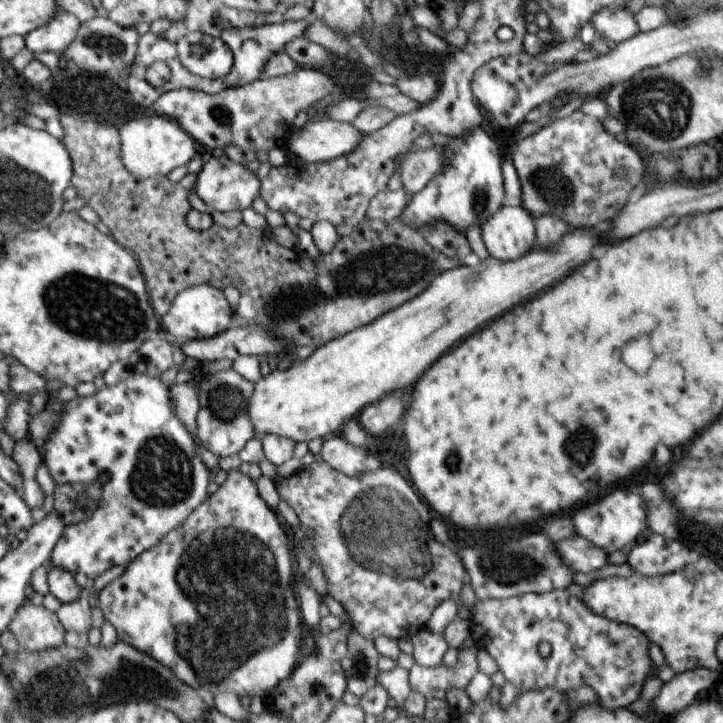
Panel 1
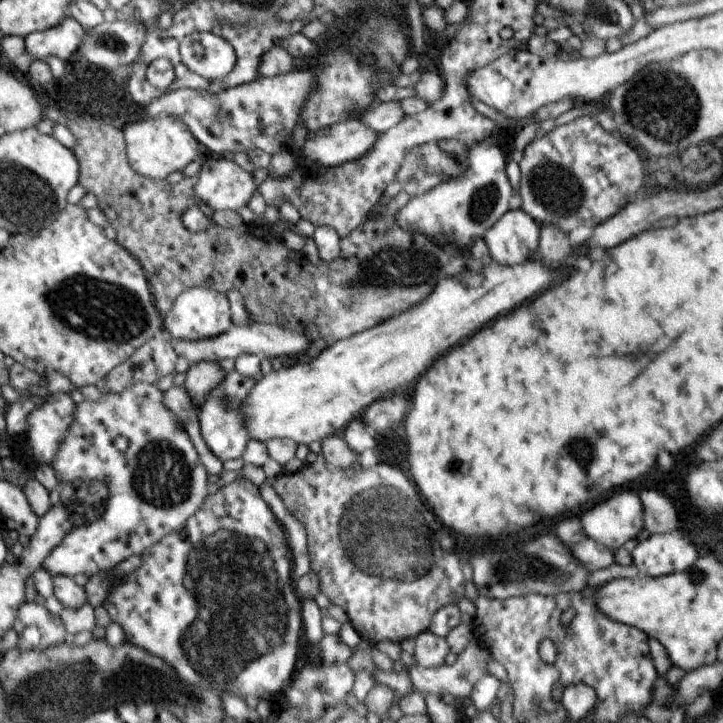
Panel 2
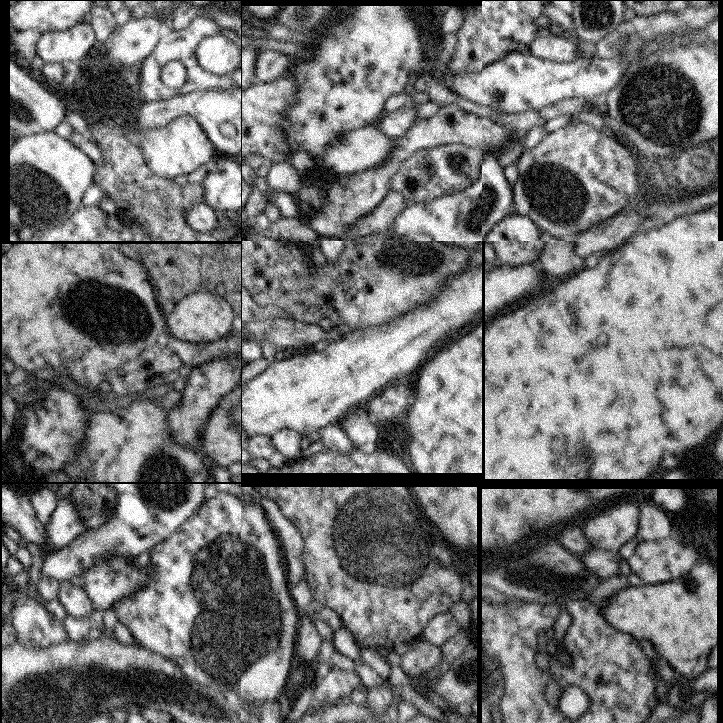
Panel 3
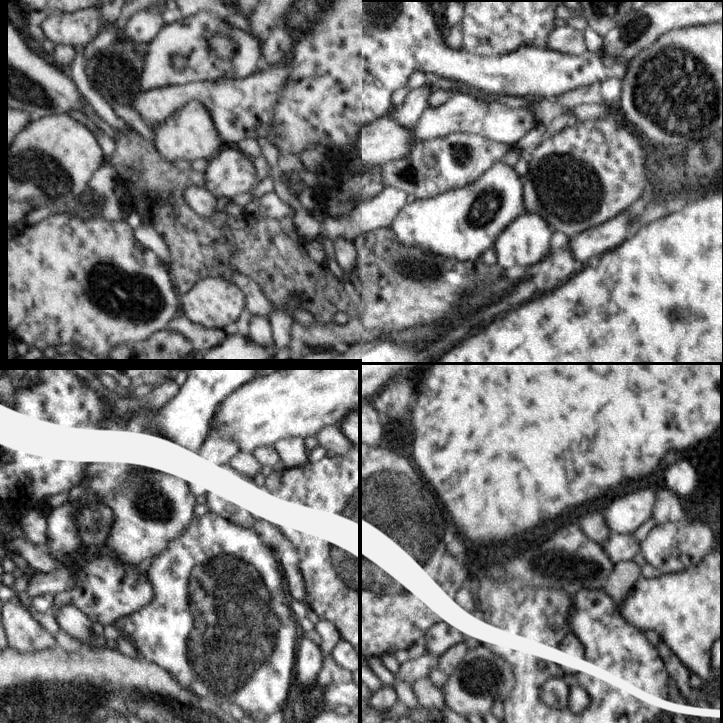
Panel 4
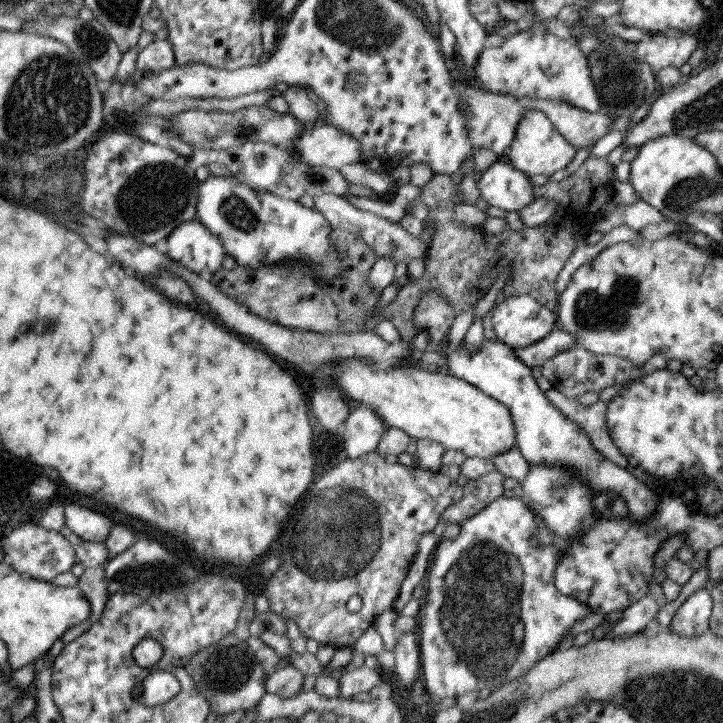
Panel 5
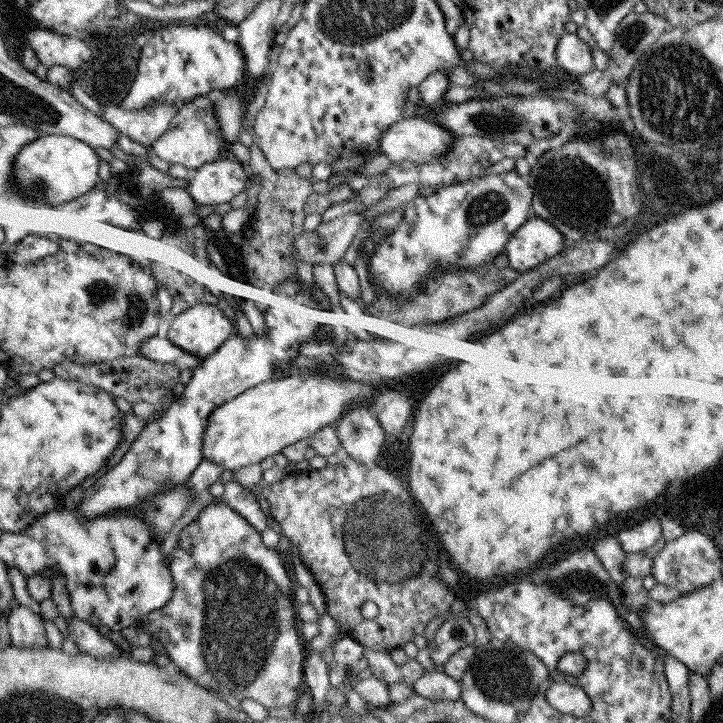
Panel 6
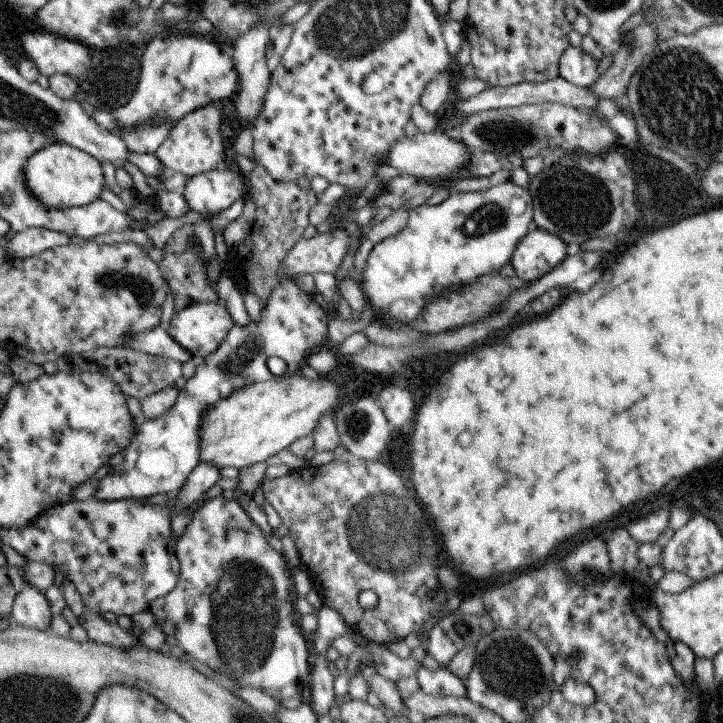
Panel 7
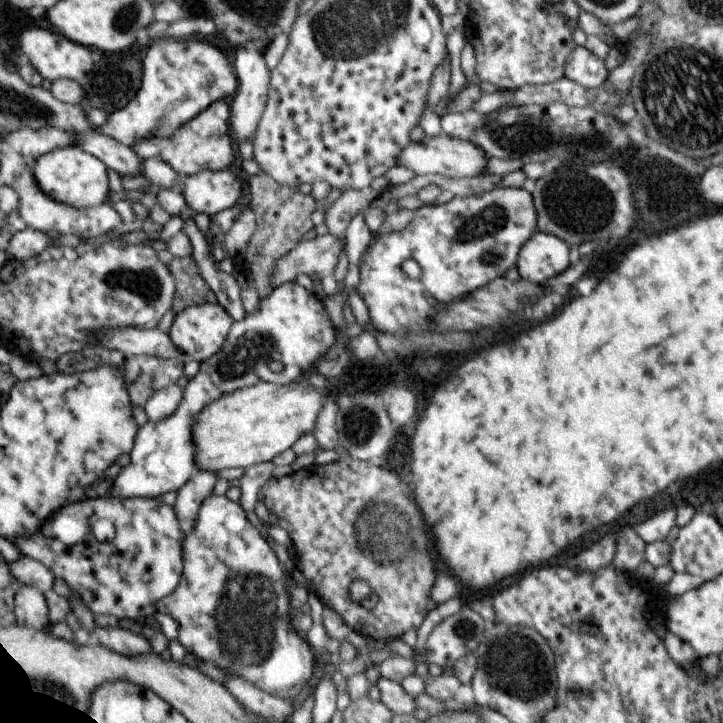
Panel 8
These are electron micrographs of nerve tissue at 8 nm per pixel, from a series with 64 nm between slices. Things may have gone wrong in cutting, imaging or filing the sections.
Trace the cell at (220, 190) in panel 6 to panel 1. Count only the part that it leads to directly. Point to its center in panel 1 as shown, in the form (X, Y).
(227, 185)

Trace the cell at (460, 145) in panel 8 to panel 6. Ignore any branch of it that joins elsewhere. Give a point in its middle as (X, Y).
(418, 140)

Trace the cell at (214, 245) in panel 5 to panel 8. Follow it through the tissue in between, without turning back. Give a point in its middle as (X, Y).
(545, 256)

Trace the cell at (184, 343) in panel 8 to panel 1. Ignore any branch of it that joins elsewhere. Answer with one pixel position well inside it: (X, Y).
(202, 312)

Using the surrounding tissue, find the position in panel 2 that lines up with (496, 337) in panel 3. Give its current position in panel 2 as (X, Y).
(494, 340)

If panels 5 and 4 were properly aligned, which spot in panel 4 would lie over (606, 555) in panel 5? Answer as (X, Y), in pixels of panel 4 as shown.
(108, 571)

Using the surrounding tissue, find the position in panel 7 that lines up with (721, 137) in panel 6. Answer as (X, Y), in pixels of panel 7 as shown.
(720, 143)

